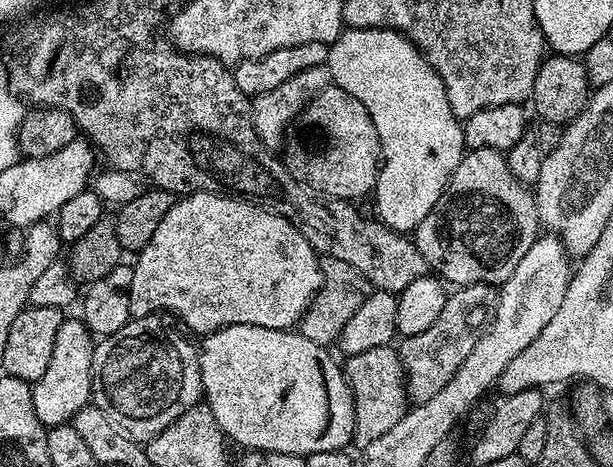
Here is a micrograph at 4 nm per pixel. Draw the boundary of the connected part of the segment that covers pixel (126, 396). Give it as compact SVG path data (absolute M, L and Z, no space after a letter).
M152 313L149 317L138 317L128 321L126 327L122 327L122 331L114 331L114 335L99 338L92 350L92 401L123 433L129 433L141 443L147 443L152 440L155 434L166 431L166 427L170 427L174 423L174 419L178 419L183 413L190 411L190 407L194 407L202 397L200 359L197 346L191 345L178 330L172 329L172 324L174 324L174 321L171 316L161 315L160 313Z

